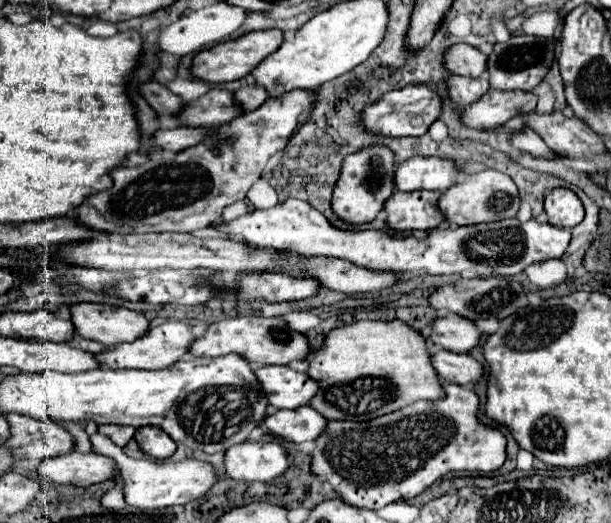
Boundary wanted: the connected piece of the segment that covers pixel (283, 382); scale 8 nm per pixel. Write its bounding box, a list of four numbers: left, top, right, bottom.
[255,366,317,408]

